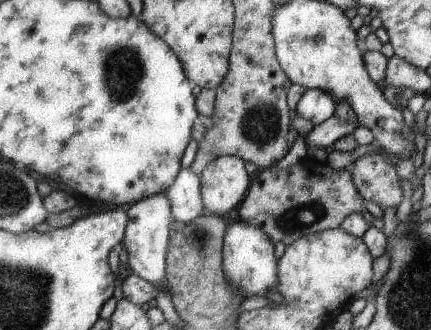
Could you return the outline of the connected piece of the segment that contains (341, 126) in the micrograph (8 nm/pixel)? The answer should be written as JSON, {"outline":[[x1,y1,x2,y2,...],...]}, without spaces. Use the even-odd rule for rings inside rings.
{"outline":[[333,115,331,118,326,118,323,122,314,125,313,128,302,137,303,142,305,142,306,146,312,145,328,150,337,138,352,133,356,126,357,122,348,124,345,120,341,120,341,118,337,118,337,116]]}

